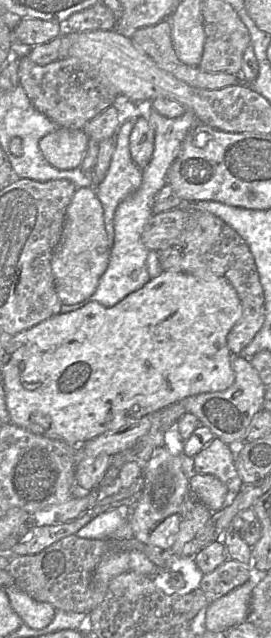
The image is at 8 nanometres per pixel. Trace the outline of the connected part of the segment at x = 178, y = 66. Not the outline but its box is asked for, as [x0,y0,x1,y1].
[130,19,240,90]

